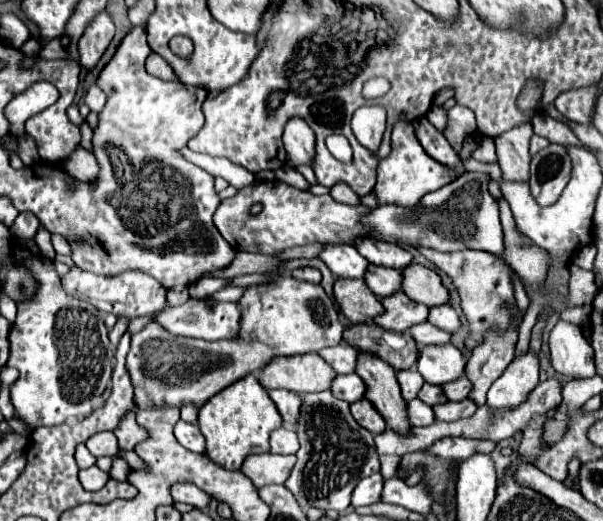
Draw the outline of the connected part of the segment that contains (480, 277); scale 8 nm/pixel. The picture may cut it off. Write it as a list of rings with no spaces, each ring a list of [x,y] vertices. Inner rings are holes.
[[[419,249],[429,261],[433,261],[439,269],[443,269],[455,283],[459,295],[461,295],[461,305],[467,315],[471,335],[467,339],[467,347],[475,347],[477,343],[483,341],[483,333],[497,323],[499,329],[509,327],[509,313],[501,309],[501,303],[509,301],[515,303],[513,299],[513,285],[511,285],[511,271],[509,267],[497,259],[495,255],[489,255],[485,251],[455,251],[455,253],[441,253],[441,251],[429,251],[429,249]]]

